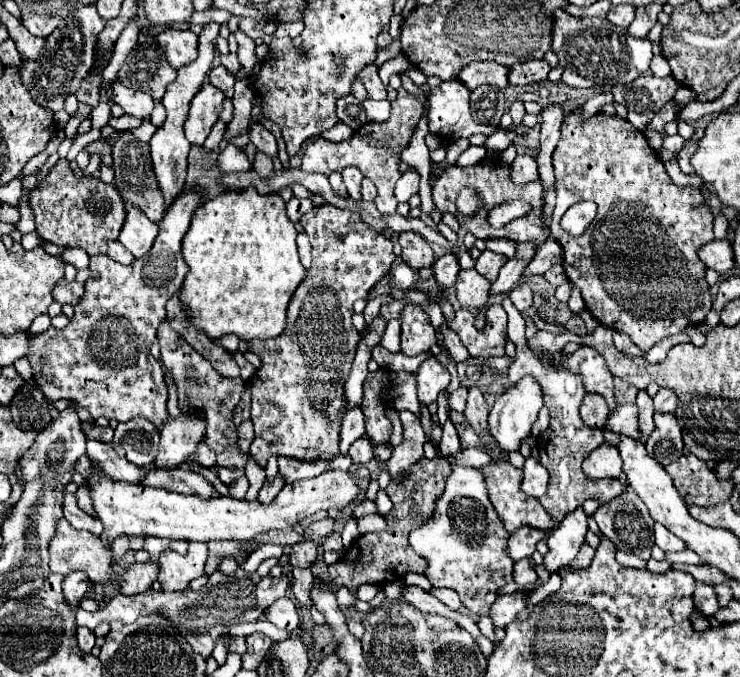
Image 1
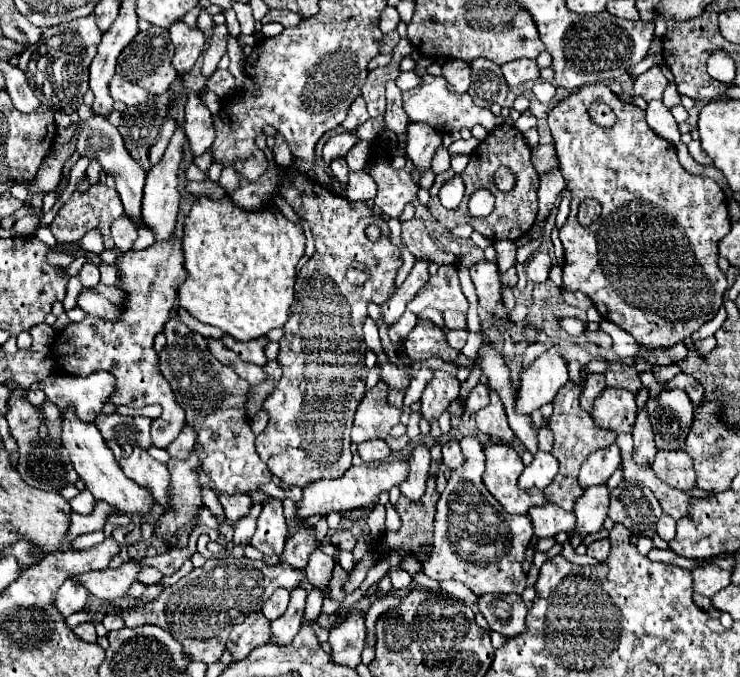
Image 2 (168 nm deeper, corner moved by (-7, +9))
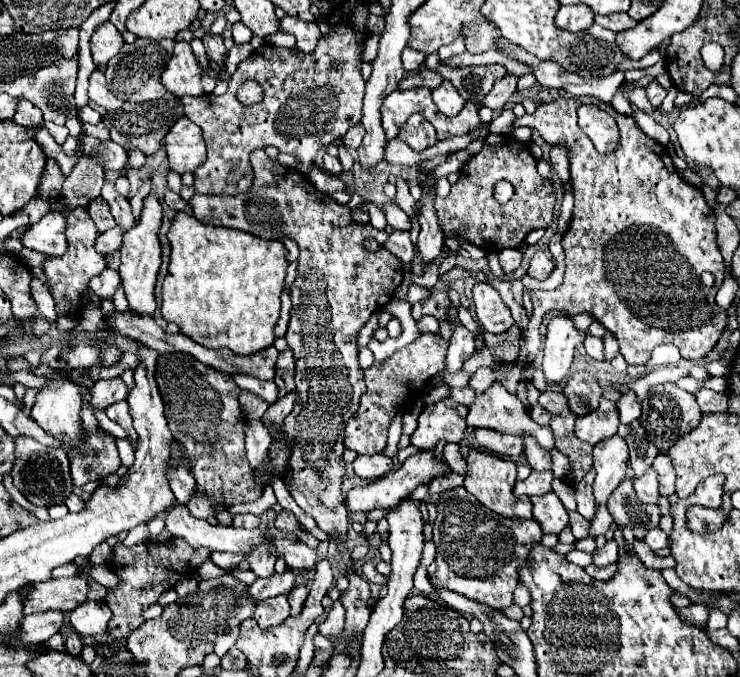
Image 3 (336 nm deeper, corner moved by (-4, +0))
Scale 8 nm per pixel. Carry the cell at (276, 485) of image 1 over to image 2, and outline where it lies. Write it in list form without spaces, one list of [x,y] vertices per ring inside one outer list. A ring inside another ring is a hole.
[[[267,498],[263,502],[261,516],[257,518],[257,530],[251,538],[251,544],[265,556],[281,554],[285,546],[285,534],[287,524],[283,516],[283,504],[279,498]]]

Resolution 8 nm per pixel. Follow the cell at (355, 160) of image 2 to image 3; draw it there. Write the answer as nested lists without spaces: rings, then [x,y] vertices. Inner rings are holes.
[[[342,137],[338,139],[336,147],[338,147],[338,159],[340,159],[340,163],[342,163],[344,171],[350,171],[350,169],[352,169],[352,163],[354,163],[354,159],[352,159],[352,153],[350,153],[350,151],[344,147],[344,143],[342,143]]]

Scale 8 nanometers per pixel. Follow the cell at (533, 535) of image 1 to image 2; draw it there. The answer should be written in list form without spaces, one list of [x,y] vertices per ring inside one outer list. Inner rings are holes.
[[[545,504],[541,508],[529,510],[531,524],[535,530],[535,538],[551,538],[559,532],[567,532],[575,528],[575,516],[573,512],[567,512],[563,508],[557,508],[555,504]]]

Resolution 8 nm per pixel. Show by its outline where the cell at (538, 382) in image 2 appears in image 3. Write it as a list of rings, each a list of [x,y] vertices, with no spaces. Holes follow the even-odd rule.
[[[556,315],[548,323],[544,341],[544,373],[550,385],[558,383],[568,375],[574,351],[583,345],[586,333],[576,329],[570,315]]]

